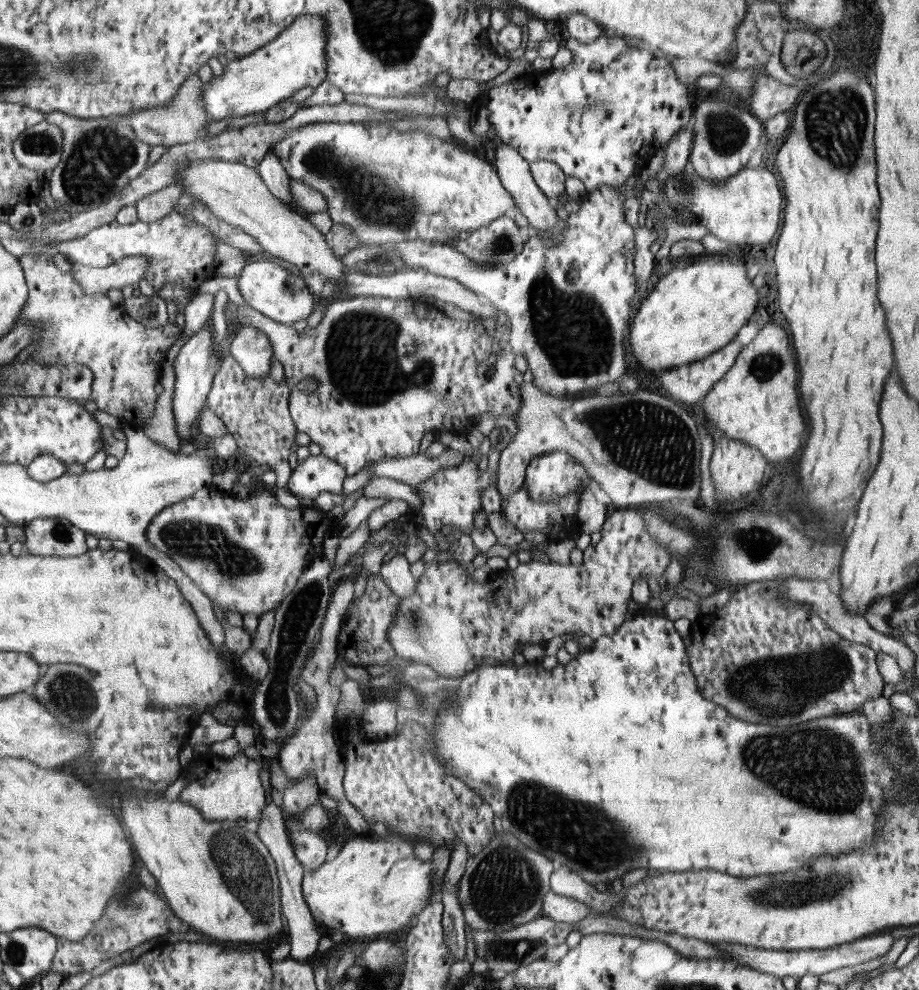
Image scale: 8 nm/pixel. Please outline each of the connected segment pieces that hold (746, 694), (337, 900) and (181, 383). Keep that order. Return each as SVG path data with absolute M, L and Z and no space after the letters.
M785 579L747 583L733 592L724 606L692 621L687 653L702 696L723 706L738 720L772 726L792 726L821 717L852 713L860 710L866 701L882 696L886 682L877 667L877 652L834 633L804 604L781 598L777 590Z
M389 832L388 836L382 838L376 834L376 840L374 837L359 835L348 840L334 860L324 862L316 870L306 870L303 875L303 895L316 923L328 933L341 930L356 938L374 937L404 928L412 918L425 910L432 894L434 864L432 859L422 862L416 858L414 848L411 840L394 832Z
M206 326L195 332L184 346L177 352L175 361L174 374L176 374L176 383L174 383L173 398L173 414L175 418L175 430L181 442L189 442L190 434L192 434L192 426L194 420L198 420L206 398L210 394L212 388L212 380L218 375L218 358L216 358L216 350L212 344L212 329Z

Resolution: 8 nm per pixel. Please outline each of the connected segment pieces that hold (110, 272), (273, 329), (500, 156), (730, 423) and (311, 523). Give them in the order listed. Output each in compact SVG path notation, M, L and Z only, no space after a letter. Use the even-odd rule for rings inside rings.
M138 256L120 259L105 268L80 265L71 261L70 274L85 293L106 293L110 288L122 289L140 283L148 271L148 259Z
M360 296L360 297L341 297L329 304L324 319L315 327L306 327L302 333L297 333L293 325L283 325L278 321L264 316L263 313L253 310L248 304L238 307L234 303L228 302L224 310L226 320L229 319L233 323L239 322L241 325L252 325L267 333L271 341L271 347L274 349L274 356L283 364L285 371L285 379L288 381L288 386L291 388L291 397L289 398L289 411L291 417L294 419L296 428L300 432L305 432L310 436L311 441L319 444L322 447L321 453L336 461L340 466L347 470L348 476L358 474L360 470L366 468L380 459L397 459L402 457L409 457L418 454L420 450L420 440L426 432L432 432L438 435L442 429L448 429L452 432L460 432L462 428L470 428L474 424L475 416L480 413L492 412L496 416L501 414L508 415L515 414L520 408L520 391L518 384L514 380L514 372L504 372L496 366L490 364L490 350L492 350L492 339L490 334L486 332L486 327L482 326L480 320L452 320L448 318L444 312L440 312L434 305L415 298L398 298L390 300L386 297L376 296ZM312 378L318 383L318 388L312 392L297 391L296 384Z
M501 145L496 151L496 168L499 169L499 175L503 179L504 188L508 189L511 196L515 199L515 206L520 208L522 214L526 216L529 222L528 226L532 232L551 234L551 231L558 227L558 217L554 202L551 201L543 190L536 184L533 174L530 170L530 163L521 155L521 152L510 145Z
M776 324L761 328L700 404L710 429L718 428L726 436L756 447L770 464L794 456L802 448L808 426L800 412L798 370L788 332Z
M211 484L205 485L200 491L196 491L191 498L181 500L176 504L166 507L162 512L159 512L147 528L148 542L159 551L172 557L174 562L176 562L178 566L181 566L181 569L198 585L198 588L200 588L212 602L217 603L217 605L228 612L239 612L242 615L251 612L258 617L265 612L278 608L279 604L283 602L286 596L291 594L299 582L300 575L303 574L303 571L307 570L316 558L319 558L320 555L324 555L323 542L328 535L334 535L340 538L338 526L334 526L334 524L330 522L330 518L326 515L326 512L319 508L314 509L301 506L299 509L286 509L283 505L280 505L274 491L268 487L265 487L264 492L255 492L250 494L247 499L238 500L233 495L221 494Z

